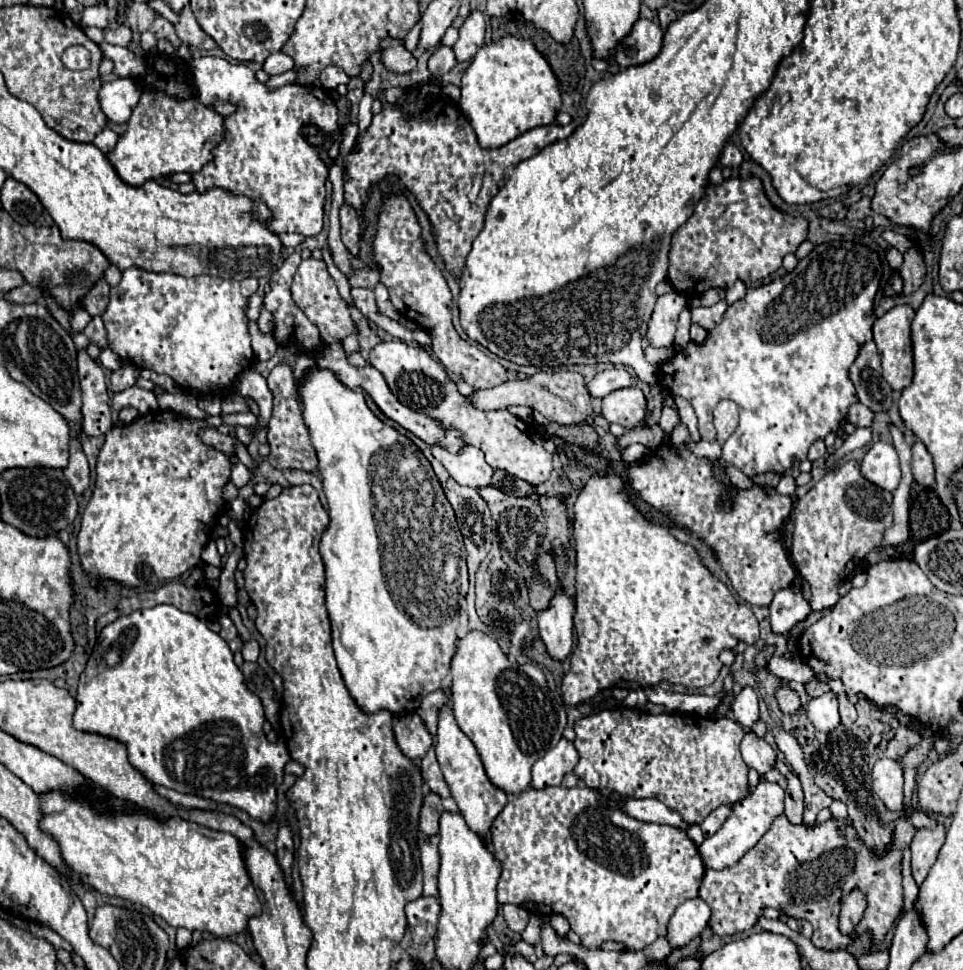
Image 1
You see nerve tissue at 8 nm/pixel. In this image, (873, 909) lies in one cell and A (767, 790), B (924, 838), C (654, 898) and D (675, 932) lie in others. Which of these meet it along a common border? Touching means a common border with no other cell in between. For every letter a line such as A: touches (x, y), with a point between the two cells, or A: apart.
A: touches (749, 850)
B: touches (912, 837)
C: touches (701, 881)
D: touches (708, 906)

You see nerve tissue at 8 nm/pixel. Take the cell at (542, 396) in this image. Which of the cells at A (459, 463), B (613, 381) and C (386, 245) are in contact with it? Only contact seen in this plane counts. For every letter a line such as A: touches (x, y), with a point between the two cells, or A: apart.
A: apart
B: touches (588, 390)
C: touches (493, 386)

